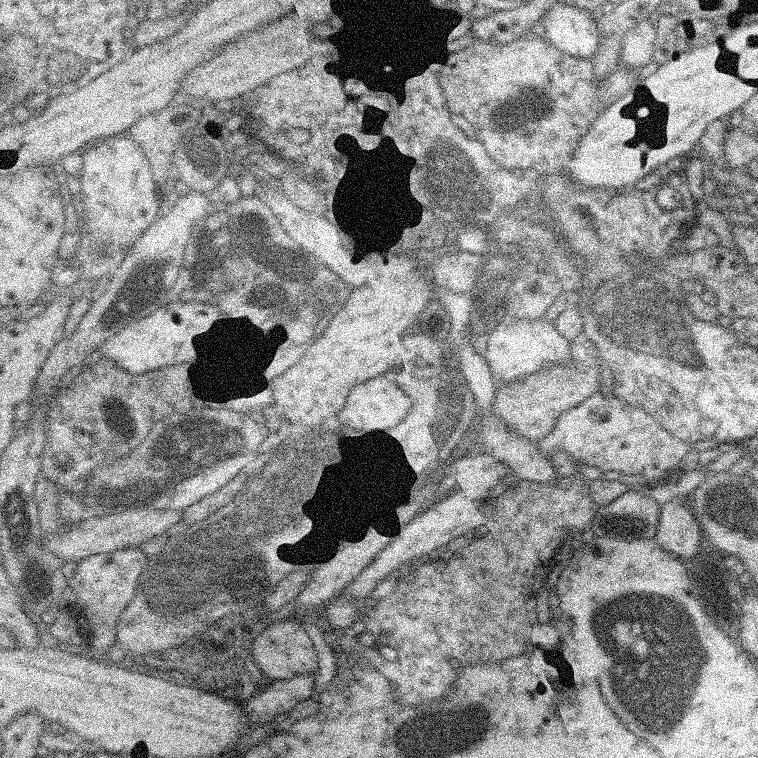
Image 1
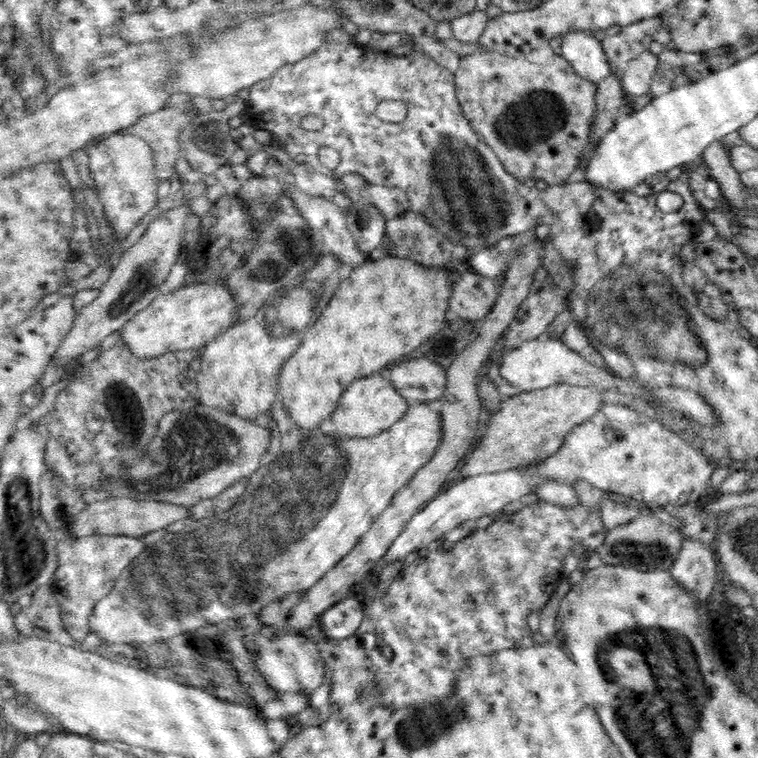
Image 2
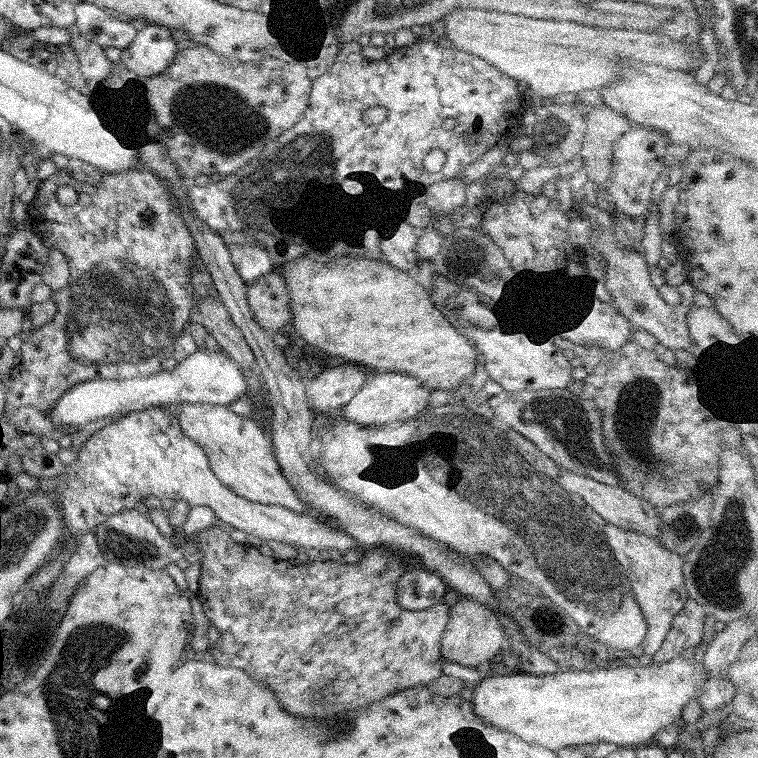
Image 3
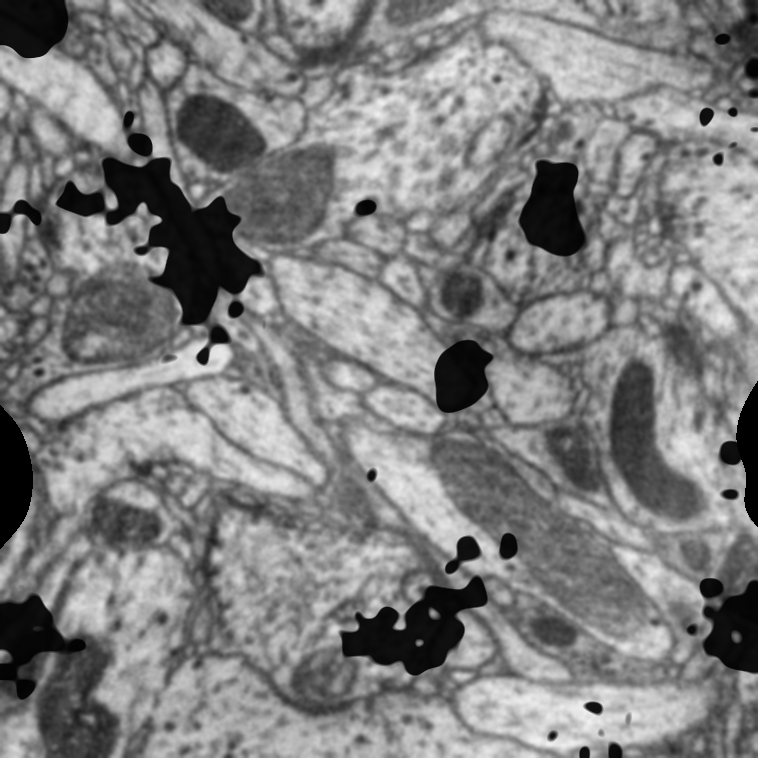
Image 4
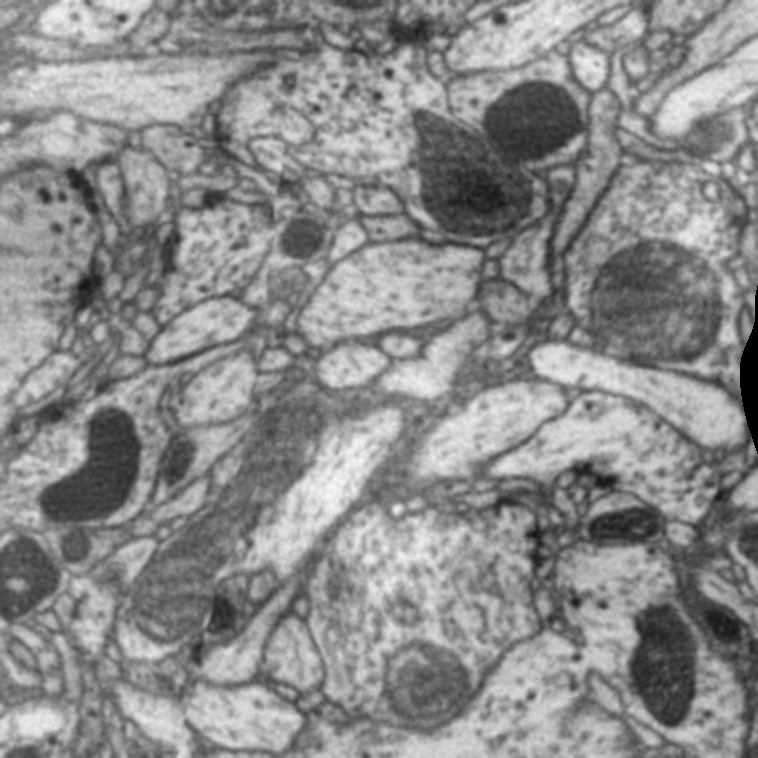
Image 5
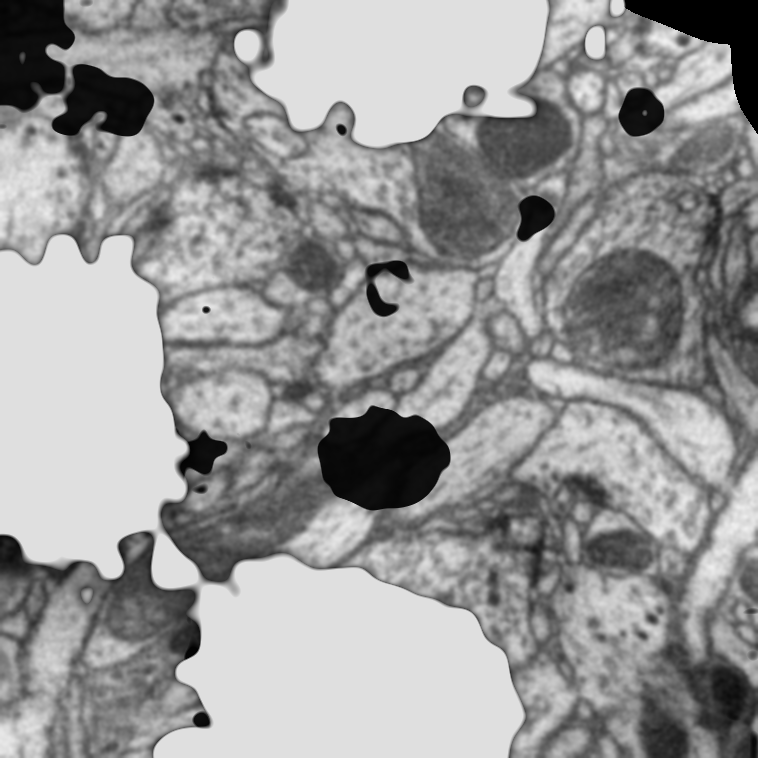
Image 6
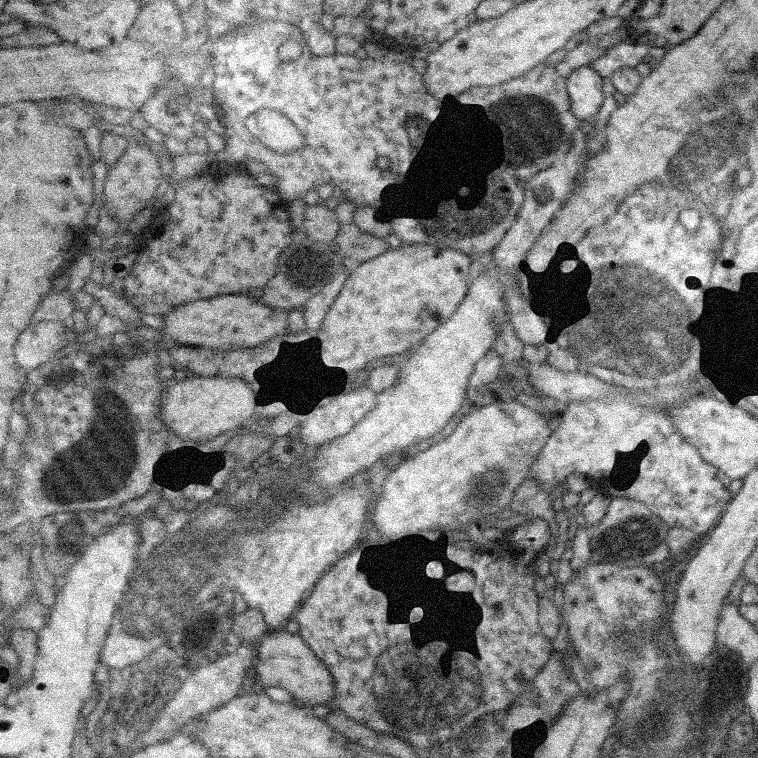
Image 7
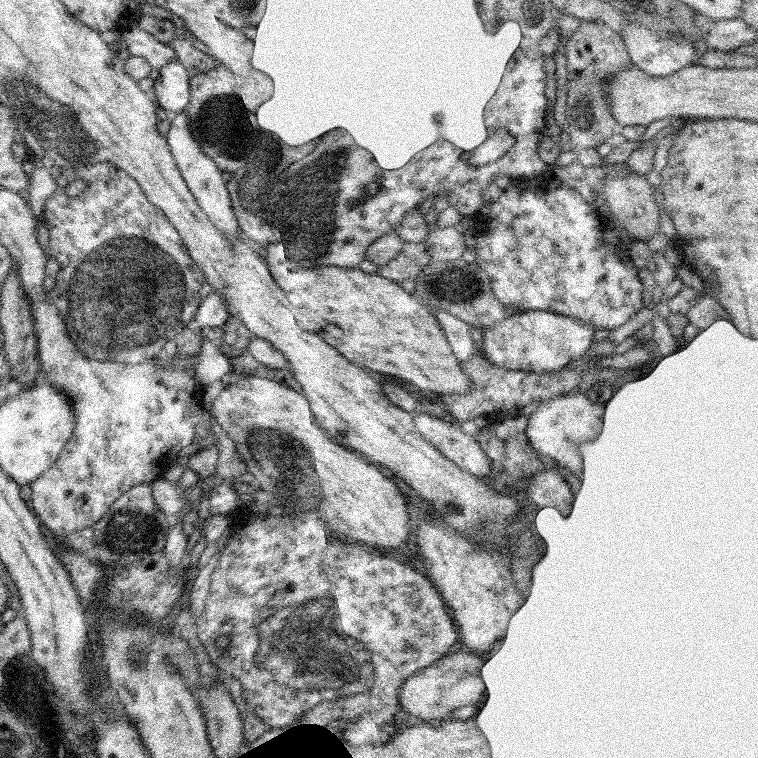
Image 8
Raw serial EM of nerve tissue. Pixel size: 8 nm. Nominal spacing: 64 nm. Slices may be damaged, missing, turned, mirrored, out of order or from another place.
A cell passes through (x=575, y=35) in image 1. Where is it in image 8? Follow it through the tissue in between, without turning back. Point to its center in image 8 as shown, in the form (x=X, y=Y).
(x=171, y=90)

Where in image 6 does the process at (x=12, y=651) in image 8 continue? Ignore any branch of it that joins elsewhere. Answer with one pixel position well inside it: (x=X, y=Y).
(x=725, y=641)

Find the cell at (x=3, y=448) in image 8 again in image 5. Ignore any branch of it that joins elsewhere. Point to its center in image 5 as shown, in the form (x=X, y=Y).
(x=708, y=416)

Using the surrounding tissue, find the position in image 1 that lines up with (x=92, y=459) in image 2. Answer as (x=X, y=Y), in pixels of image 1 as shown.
(x=87, y=474)

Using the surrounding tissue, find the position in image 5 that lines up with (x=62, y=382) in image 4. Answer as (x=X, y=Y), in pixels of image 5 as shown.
(x=708, y=389)

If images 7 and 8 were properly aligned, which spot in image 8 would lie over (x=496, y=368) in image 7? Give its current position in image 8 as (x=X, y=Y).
(x=251, y=345)

